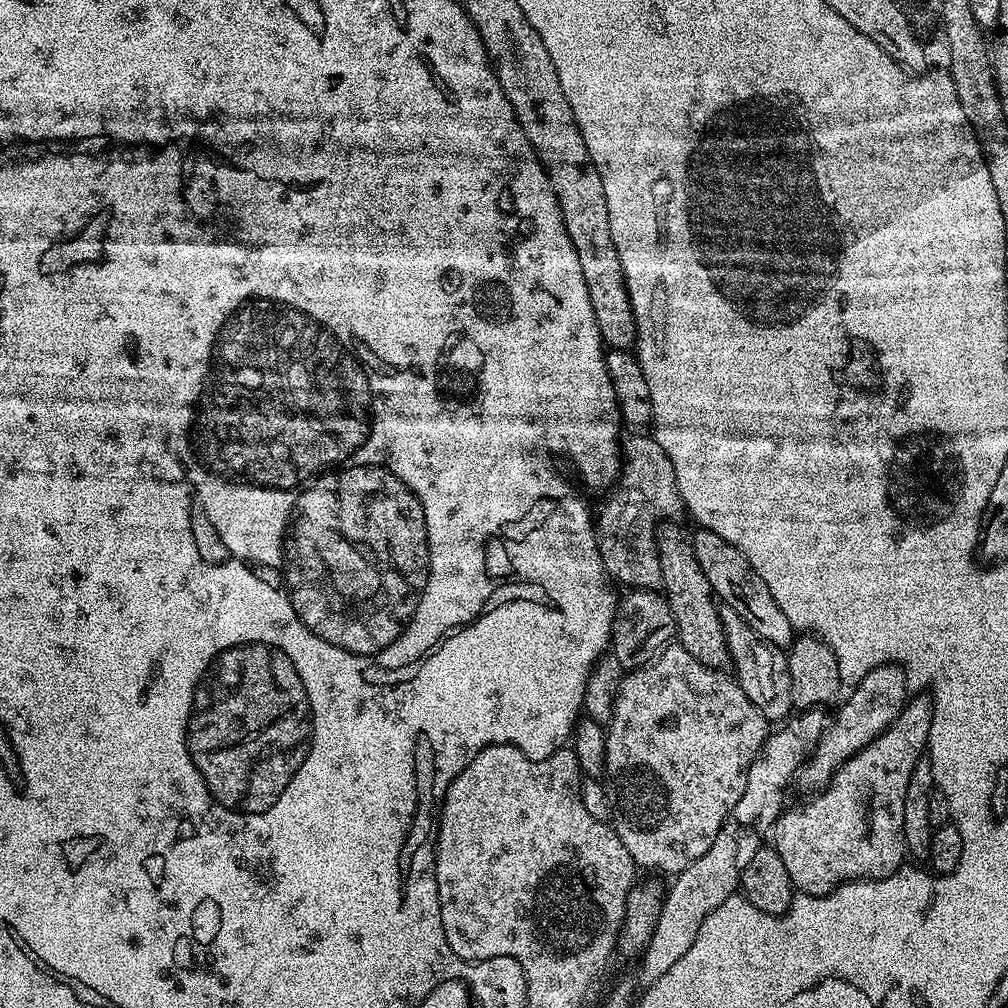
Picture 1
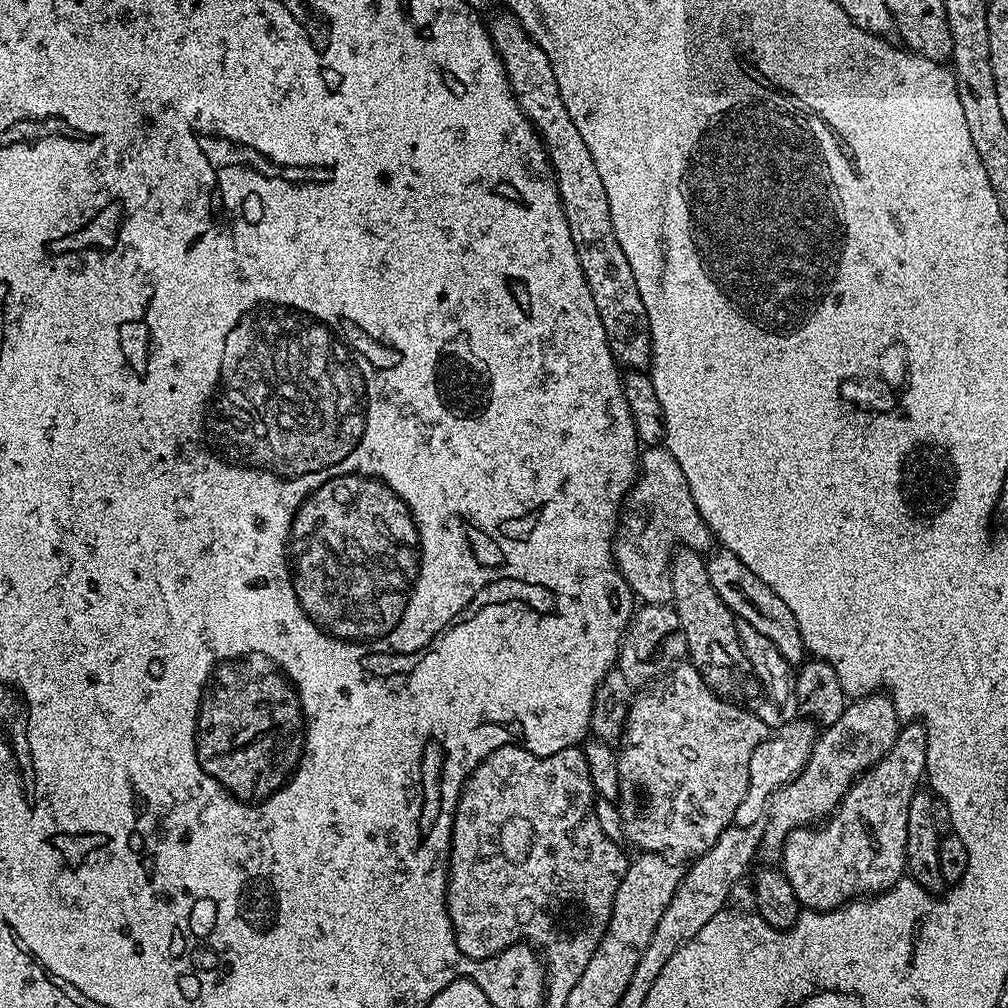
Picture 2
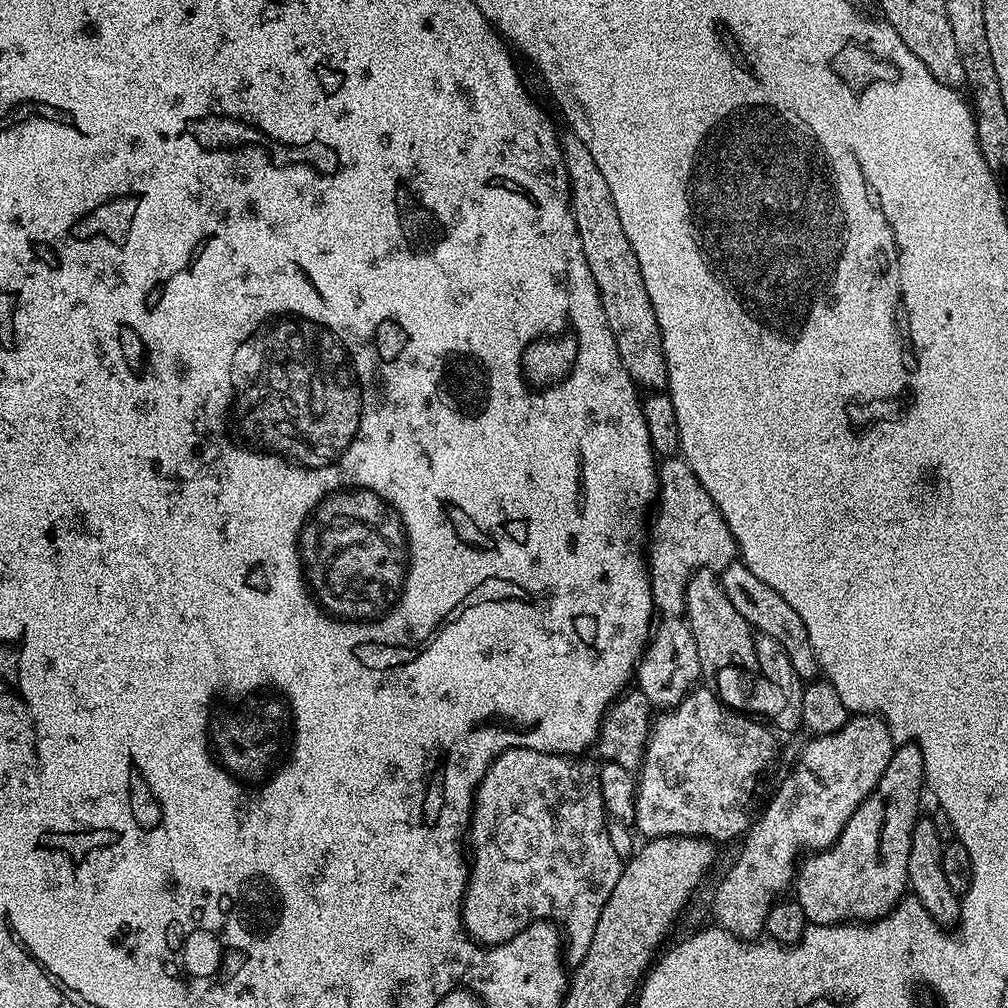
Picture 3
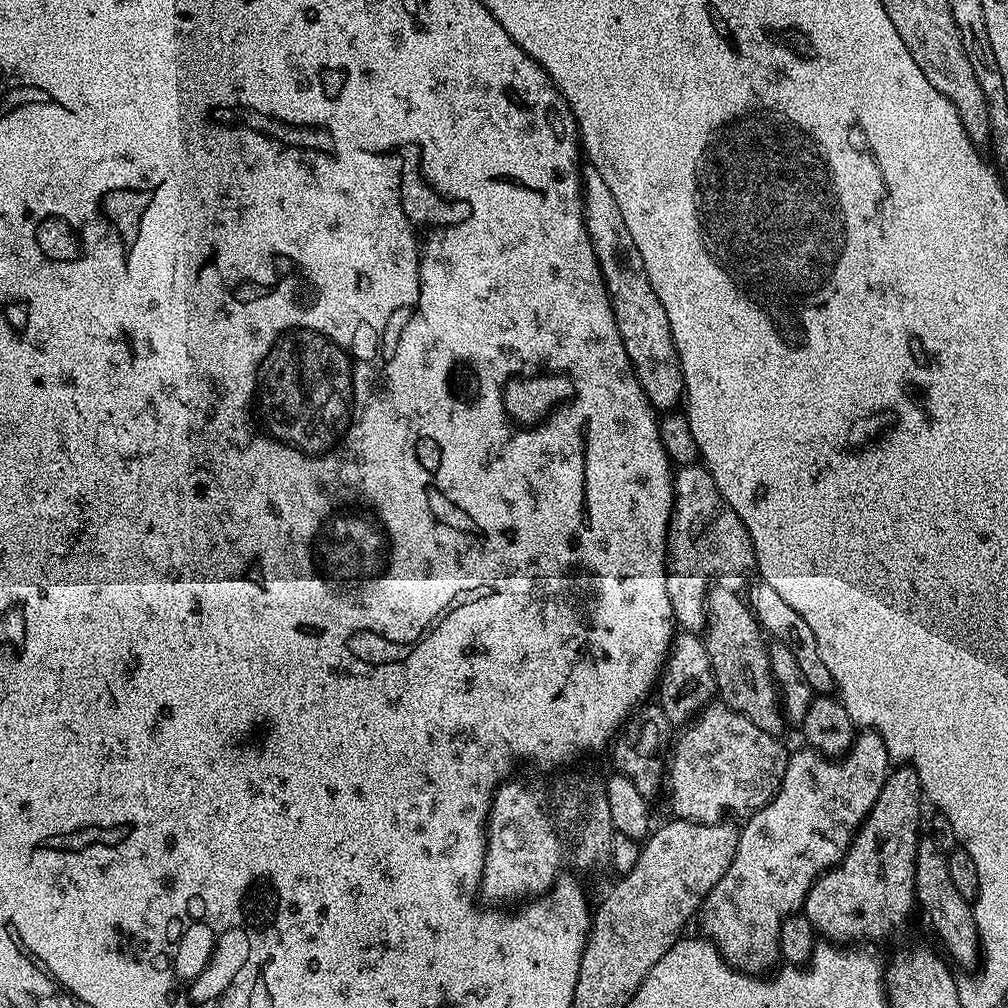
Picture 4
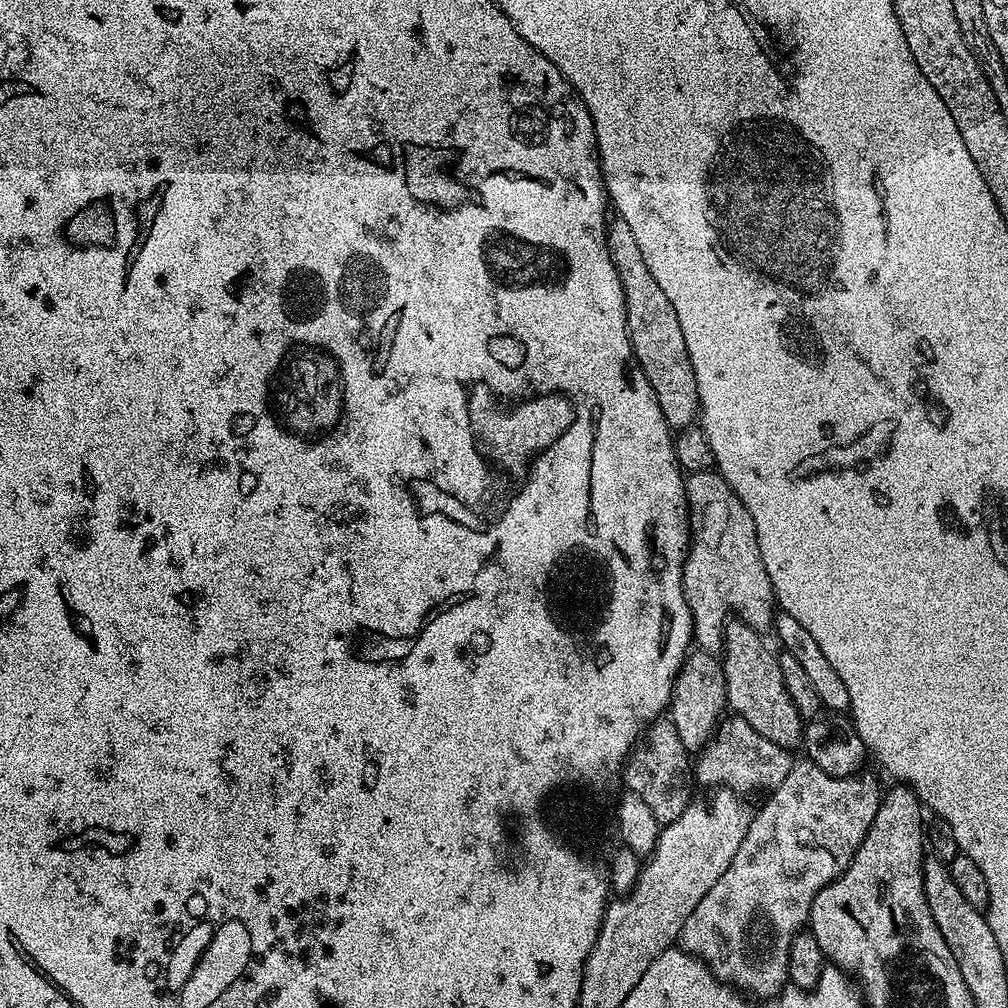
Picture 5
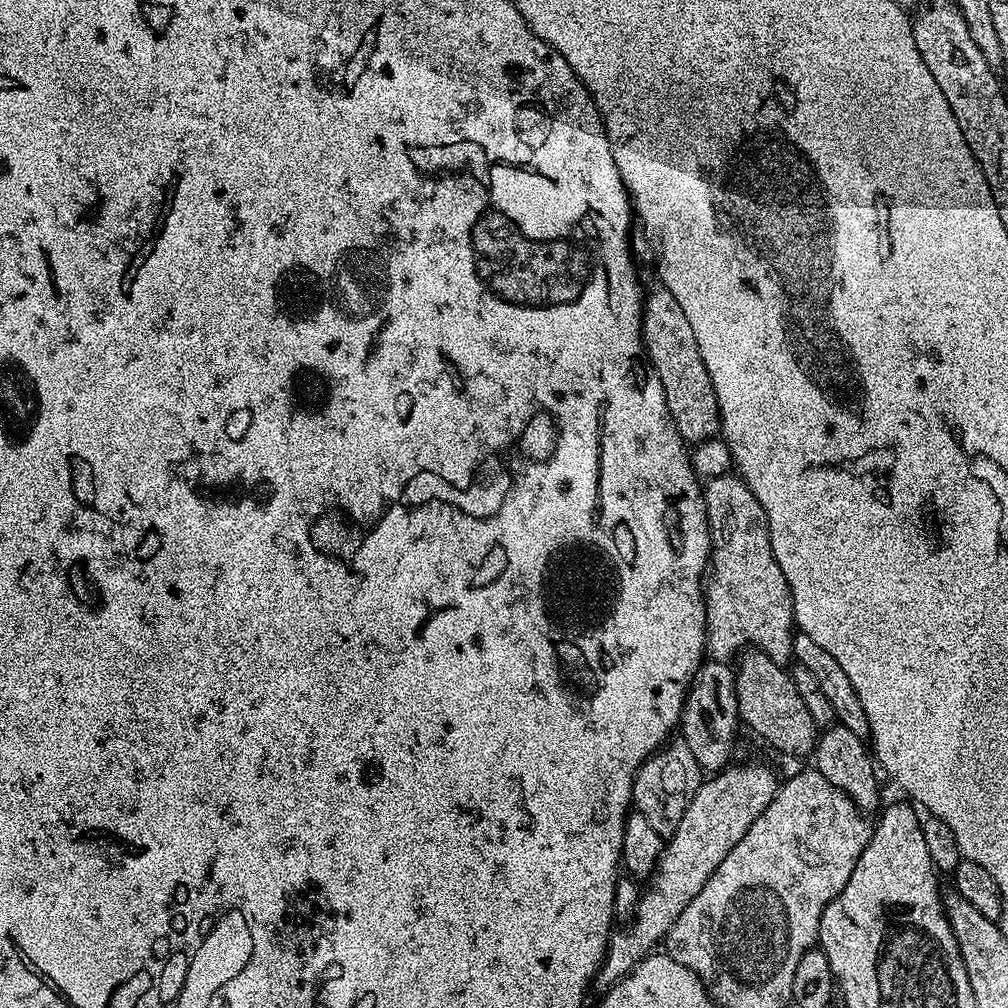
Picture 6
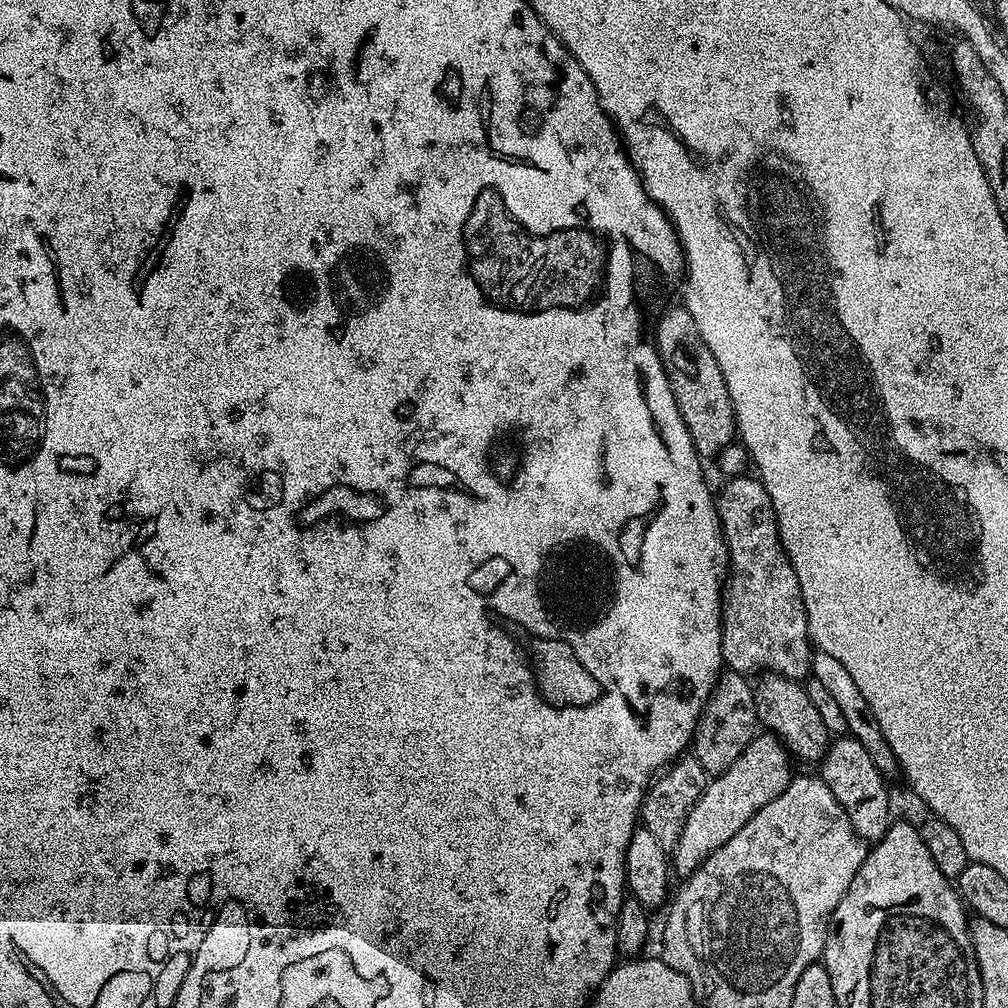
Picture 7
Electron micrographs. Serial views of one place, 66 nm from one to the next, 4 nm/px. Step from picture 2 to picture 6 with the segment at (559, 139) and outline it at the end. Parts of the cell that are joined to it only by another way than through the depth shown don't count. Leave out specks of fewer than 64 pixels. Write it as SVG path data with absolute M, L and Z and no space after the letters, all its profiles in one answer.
M656 286L649 296L647 293L643 297L640 335L643 355L651 364L654 374L658 374L658 382L662 382L666 410L670 410L670 418L678 434L692 446L713 439L721 431L718 398L714 394L710 374L706 374L702 354L698 354L694 330L690 330L690 322L686 322L682 306L674 302L674 294L670 294L668 288Z

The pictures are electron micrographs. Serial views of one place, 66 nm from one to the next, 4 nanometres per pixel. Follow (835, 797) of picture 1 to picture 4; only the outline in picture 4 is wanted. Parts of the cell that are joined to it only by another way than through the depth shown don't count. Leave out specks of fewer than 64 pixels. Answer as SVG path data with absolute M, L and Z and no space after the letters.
M896 766L889 771L882 790L852 844L835 868L819 876L806 894L802 914L825 941L848 946L853 942L884 940L908 920L917 907L914 858L920 832L920 779L913 768Z

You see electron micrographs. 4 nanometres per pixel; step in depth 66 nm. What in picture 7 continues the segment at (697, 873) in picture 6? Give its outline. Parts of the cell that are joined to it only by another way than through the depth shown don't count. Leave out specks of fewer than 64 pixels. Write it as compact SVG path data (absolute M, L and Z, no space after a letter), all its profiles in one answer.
M757 734L725 772L713 775L698 802L694 802L690 818L686 818L686 826L671 853L670 864L675 875L677 872L680 878L688 877L705 857L734 838L766 802L774 802L774 798L790 786L794 775L792 764L793 757L777 736Z

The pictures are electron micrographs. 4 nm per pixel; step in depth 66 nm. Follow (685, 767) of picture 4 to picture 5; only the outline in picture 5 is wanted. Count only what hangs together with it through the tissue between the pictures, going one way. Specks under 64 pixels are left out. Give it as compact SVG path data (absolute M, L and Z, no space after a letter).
M732 714L721 719L711 740L695 757L694 780L707 790L727 787L733 790L761 788L764 794L768 794L773 788L782 786L786 774L790 774L794 763L792 755L789 749L770 742L770 738L762 738L762 734L758 734L750 722Z

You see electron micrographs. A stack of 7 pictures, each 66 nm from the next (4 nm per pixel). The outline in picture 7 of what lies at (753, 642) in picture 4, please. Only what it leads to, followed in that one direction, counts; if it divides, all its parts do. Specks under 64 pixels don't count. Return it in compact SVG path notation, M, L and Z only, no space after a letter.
M765 671L760 678L754 684L757 721L763 727L765 724L768 727L765 729L770 730L771 735L777 736L797 761L823 760L828 752L830 733L826 722L822 722L822 717L818 715L814 702L810 702L807 687L799 680L779 676L776 672Z

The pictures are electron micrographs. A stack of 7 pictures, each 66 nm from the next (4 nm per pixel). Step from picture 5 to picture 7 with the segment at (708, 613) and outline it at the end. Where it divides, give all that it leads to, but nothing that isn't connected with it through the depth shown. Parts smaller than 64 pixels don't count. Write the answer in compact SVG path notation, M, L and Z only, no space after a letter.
M752 474L733 476L725 484L716 502L730 565L722 622L724 663L741 674L767 669L803 681L812 666L814 645L808 635L798 574L794 574L794 566L784 553L770 494Z

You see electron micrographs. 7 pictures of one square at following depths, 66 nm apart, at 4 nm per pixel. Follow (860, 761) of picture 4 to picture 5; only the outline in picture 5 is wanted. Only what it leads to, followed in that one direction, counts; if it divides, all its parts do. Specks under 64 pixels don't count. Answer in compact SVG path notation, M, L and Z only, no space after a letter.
M807 758L801 760L801 764L800 761L793 763L790 774L786 774L782 786L773 788L765 799L769 800L753 815L750 830L746 830L746 838L742 838L742 846L738 846L738 854L734 854L734 862L730 862L730 866L726 866L726 874L722 874L722 878L718 878L718 882L714 882L714 886L710 886L706 898L702 898L702 902L698 902L698 906L694 906L694 914L690 914L690 918L686 918L686 926L682 926L678 941L679 947L683 948L685 952L689 952L690 955L698 957L699 960L703 960L704 965L723 984L729 984L731 988L735 988L745 997L753 998L752 996L756 996L757 1001L771 1000L779 996L789 983L790 942L794 942L798 933L805 931L810 906L814 902L818 890L822 890L827 884L837 880L850 866L858 846L862 846L862 842L874 822L874 814L882 799L882 787L880 788L879 782L868 773L868 770L861 771L855 776L831 776L826 774L826 770L822 770L817 764L812 763L811 760Z

